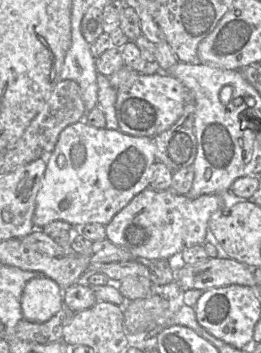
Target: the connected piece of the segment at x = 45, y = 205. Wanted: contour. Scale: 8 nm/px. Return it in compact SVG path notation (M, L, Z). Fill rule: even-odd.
M79 121L67 126L60 133L54 150L47 156L47 167L42 178L42 185L36 197L33 215L35 229L61 220L72 226L99 223L104 226L122 210L137 194L147 189L152 177L152 166L156 160L156 146L153 138L131 136L120 130L98 129ZM64 155L64 166L59 166L57 159Z

